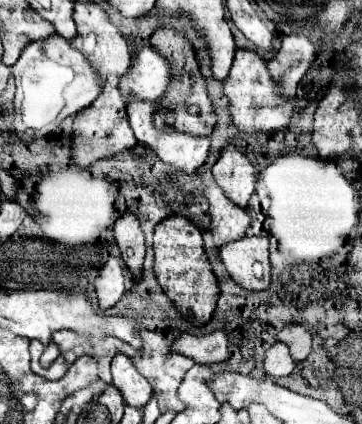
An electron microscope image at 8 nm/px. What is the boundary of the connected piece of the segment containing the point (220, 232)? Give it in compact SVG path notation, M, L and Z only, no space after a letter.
M210 171L202 173L202 183L206 185L206 197L210 201L210 231L214 237L212 249L218 253L222 243L230 243L246 235L246 229L250 227L250 215L246 209L240 209L230 199L226 199Z

